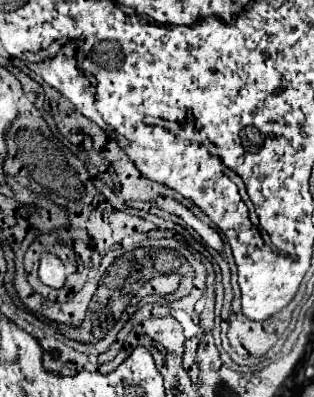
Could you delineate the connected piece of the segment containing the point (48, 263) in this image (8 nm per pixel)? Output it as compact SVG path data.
M44 253L42 261L40 261L40 281L54 287L54 289L60 289L66 281L66 271L64 271L64 265L60 263L60 259L56 259L54 255L50 253Z

